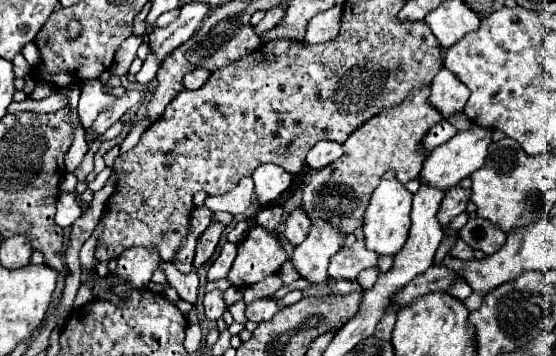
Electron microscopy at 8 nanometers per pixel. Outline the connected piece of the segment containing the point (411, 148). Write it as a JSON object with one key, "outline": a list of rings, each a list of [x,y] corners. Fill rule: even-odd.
{"outline":[[[427,85],[417,87],[401,105],[383,109],[365,121],[343,143],[343,157],[313,173],[311,181],[303,189],[303,209],[311,219],[331,219],[331,223],[339,223],[339,227],[349,235],[363,223],[369,197],[389,169],[397,171],[397,179],[401,183],[419,177],[423,163],[423,157],[417,151],[419,143],[423,135],[443,119],[441,111],[429,103],[429,93]]]}

